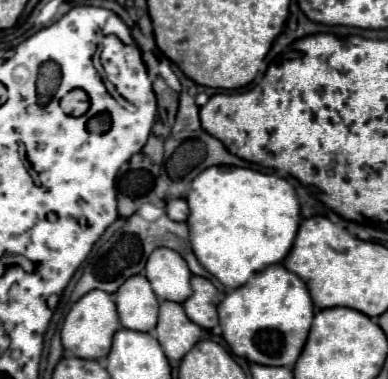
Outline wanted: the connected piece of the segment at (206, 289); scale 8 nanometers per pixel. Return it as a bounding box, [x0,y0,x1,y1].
[182,277,222,329]

